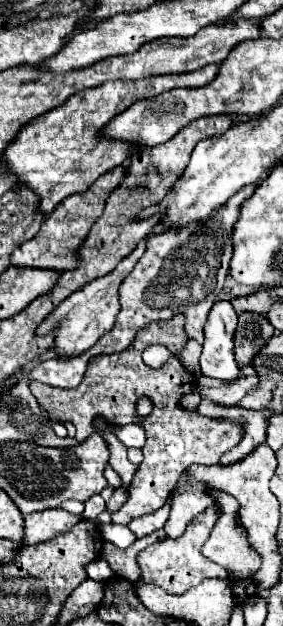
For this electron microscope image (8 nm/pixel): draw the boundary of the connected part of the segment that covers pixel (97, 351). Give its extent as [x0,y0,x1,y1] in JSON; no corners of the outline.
[30,185,256,389]

